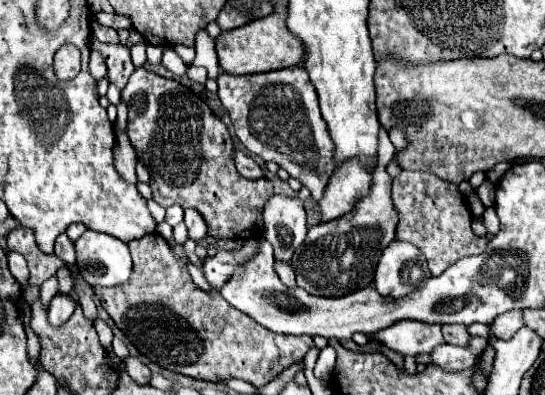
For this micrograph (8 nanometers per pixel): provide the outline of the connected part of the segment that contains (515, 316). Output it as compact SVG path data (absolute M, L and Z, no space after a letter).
M510 311L500 317L490 325L490 337L500 337L500 339L510 339L520 327L522 327L522 313L520 311Z

